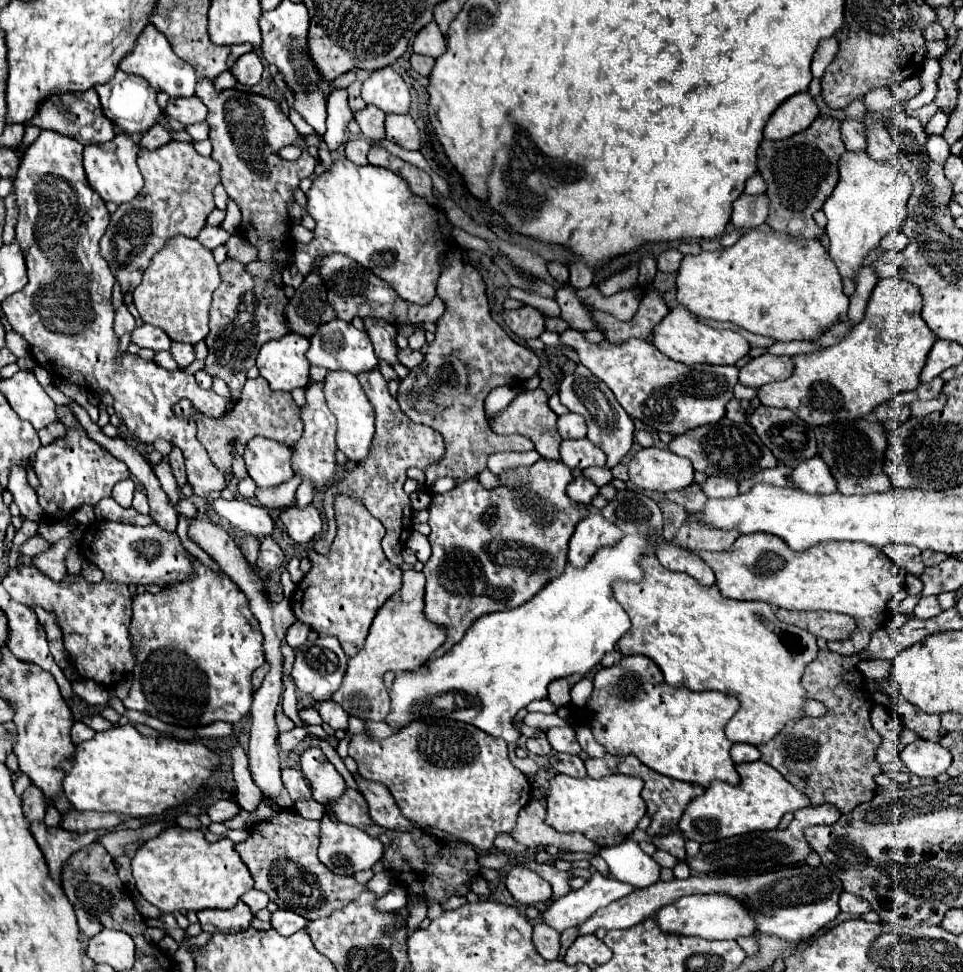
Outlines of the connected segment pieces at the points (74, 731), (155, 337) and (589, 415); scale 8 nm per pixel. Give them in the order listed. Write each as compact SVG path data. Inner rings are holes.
M75 722L73 728L71 728L71 738L79 738L79 742L83 740L89 740L95 736L95 730L91 730L87 724L83 722Z
M151 324L137 326L133 330L133 342L139 344L141 348L151 348L155 352L171 348L171 338L167 336L167 332L161 332L161 328L151 326Z
M577 364L575 372L561 380L559 396L561 396L563 406L567 406L571 412L581 414L587 420L587 428L589 428L587 438L607 454L607 466L613 468L615 464L619 464L621 458L629 452L629 448L633 444L635 428L633 428L633 420L627 416L627 412L615 400L609 386L603 380L599 380L593 372L589 372L585 366Z

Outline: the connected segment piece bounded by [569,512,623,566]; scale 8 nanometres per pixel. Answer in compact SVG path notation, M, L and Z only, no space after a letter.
M599 512L589 514L577 524L575 534L571 536L569 562L573 566L585 566L597 548L613 546L617 540L621 540L621 536L623 532L613 522L605 520Z

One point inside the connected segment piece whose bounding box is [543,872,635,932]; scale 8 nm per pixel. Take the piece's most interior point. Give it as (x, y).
(598, 892)

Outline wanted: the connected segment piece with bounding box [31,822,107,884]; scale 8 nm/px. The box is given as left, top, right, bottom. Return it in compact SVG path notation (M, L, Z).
M43 822L39 824L31 824L31 834L37 840L47 866L49 866L49 874L51 878L61 884L61 866L63 862L75 854L77 850L81 850L83 846L91 844L93 840L97 840L99 836L103 836L107 830L91 830L85 834L75 834L75 832L67 832L63 828L47 828Z

